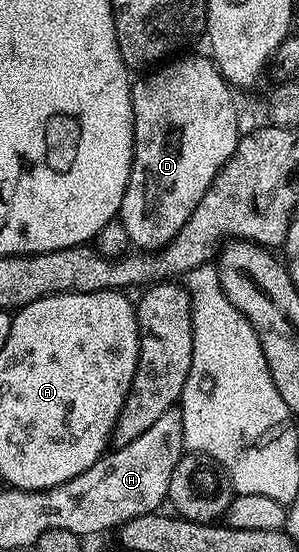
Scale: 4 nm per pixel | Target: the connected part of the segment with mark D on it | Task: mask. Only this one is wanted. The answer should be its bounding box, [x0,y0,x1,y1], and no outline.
[117,55,241,254]

